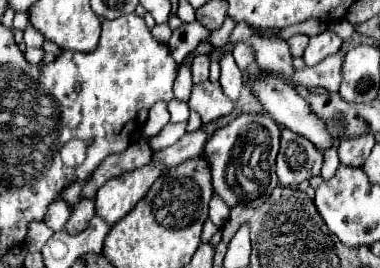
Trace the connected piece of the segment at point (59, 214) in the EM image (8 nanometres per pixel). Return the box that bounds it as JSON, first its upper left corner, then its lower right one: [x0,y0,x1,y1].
[43,198,71,232]

